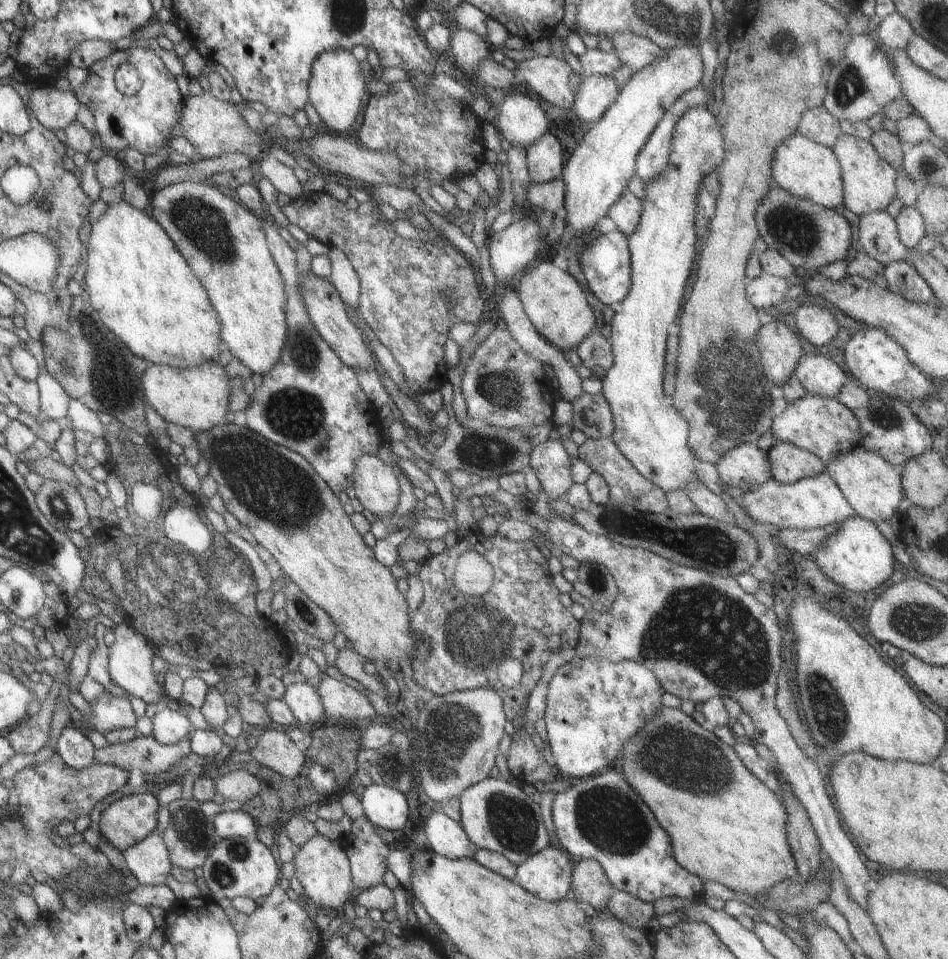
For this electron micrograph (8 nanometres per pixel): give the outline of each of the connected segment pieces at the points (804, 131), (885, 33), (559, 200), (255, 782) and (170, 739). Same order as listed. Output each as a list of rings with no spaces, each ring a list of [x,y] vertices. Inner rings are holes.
[[[822,104],[802,114],[797,132],[822,146],[832,149],[841,133],[840,121],[832,116]]]
[[[896,10],[892,14],[885,16],[876,30],[878,40],[888,48],[904,50],[910,42],[910,38],[915,35],[912,24],[898,13]]]
[[[560,176],[550,182],[530,182],[524,190],[524,198],[530,207],[558,215],[564,211],[564,192],[564,181]]]
[[[234,770],[225,775],[219,775],[214,780],[216,792],[227,800],[238,800],[247,803],[258,796],[261,782],[256,775],[247,770]]]
[[[171,704],[152,718],[152,738],[170,746],[180,743],[193,731],[189,721],[184,711]]]

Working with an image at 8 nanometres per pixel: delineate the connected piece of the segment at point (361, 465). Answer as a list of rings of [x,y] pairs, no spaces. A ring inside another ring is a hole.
[[[364,454],[353,472],[354,492],[358,502],[370,514],[376,514],[385,522],[394,516],[400,498],[398,476],[391,465],[385,464],[378,456]]]

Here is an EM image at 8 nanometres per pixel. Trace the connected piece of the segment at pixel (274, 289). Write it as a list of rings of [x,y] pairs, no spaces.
[[[208,181],[170,184],[160,192],[150,195],[147,211],[166,231],[174,246],[188,262],[192,274],[196,274],[196,278],[204,286],[210,304],[218,314],[220,343],[222,342],[232,352],[233,358],[240,360],[248,370],[256,374],[266,374],[283,354],[288,325],[284,308],[287,294],[280,269],[268,250],[262,220],[242,203],[232,200]]]

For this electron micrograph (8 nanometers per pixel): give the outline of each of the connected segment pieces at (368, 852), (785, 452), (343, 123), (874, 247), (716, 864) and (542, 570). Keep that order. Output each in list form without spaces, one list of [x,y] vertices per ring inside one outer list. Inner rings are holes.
[[[366,816],[352,819],[350,833],[345,834],[342,839],[356,893],[382,883],[388,870],[386,856],[390,848],[378,836],[376,826]]]
[[[777,442],[767,452],[767,457],[772,477],[784,484],[825,472],[824,463],[816,454],[787,442]]]
[[[328,50],[323,52],[312,64],[312,74],[308,83],[307,94],[309,102],[318,112],[322,122],[334,132],[347,132],[352,128],[360,108],[362,98],[369,85],[369,79],[364,77],[360,63],[352,55],[351,50]]]
[[[886,210],[864,214],[858,224],[858,240],[860,248],[874,260],[878,260],[884,267],[898,260],[908,261],[908,249],[899,241],[897,224]]]
[[[662,705],[662,708],[656,712],[656,718],[652,718],[650,722],[646,722],[646,724],[624,744],[624,750],[620,752],[618,762],[614,767],[624,776],[624,780],[632,786],[632,790],[636,790],[636,794],[638,794],[640,798],[642,798],[642,802],[652,810],[654,818],[656,818],[660,826],[666,830],[666,834],[672,838],[672,852],[674,858],[676,858],[676,862],[678,862],[682,868],[688,870],[690,874],[695,874],[704,880],[720,882],[727,888],[736,890],[737,892],[746,892],[753,897],[756,896],[758,892],[770,890],[773,886],[776,886],[778,882],[796,882],[796,876],[799,876],[799,873],[797,872],[797,863],[794,860],[794,856],[792,856],[792,850],[788,842],[786,830],[788,814],[781,795],[776,791],[772,792],[772,790],[768,789],[768,787],[764,785],[764,781],[758,780],[758,778],[742,764],[742,761],[738,758],[733,747],[724,744],[722,739],[718,738],[714,732],[704,729],[695,719],[684,713],[682,709],[674,709]]]
[[[478,528],[461,534],[455,546],[431,555],[421,565],[420,572],[418,572],[424,588],[424,598],[414,612],[414,616],[410,618],[410,626],[416,638],[428,640],[428,646],[430,646],[426,660],[416,654],[416,658],[412,658],[412,662],[409,662],[414,682],[422,686],[424,690],[430,690],[438,696],[466,689],[492,688],[500,694],[500,698],[504,698],[504,714],[507,715],[507,720],[514,720],[526,706],[526,700],[540,680],[548,658],[555,653],[555,650],[548,646],[547,637],[552,634],[560,636],[558,648],[560,651],[575,648],[579,641],[580,621],[574,618],[569,608],[564,607],[558,601],[560,591],[552,583],[552,574],[547,569],[547,560],[532,540],[516,542],[516,540],[504,538],[498,532],[493,536],[485,536]],[[470,550],[480,552],[492,564],[494,572],[492,586],[480,596],[464,596],[452,584],[452,576],[454,576],[460,554],[470,552]],[[517,656],[522,657],[523,677],[513,688],[504,687],[498,682],[496,666],[502,658],[516,658]]]

